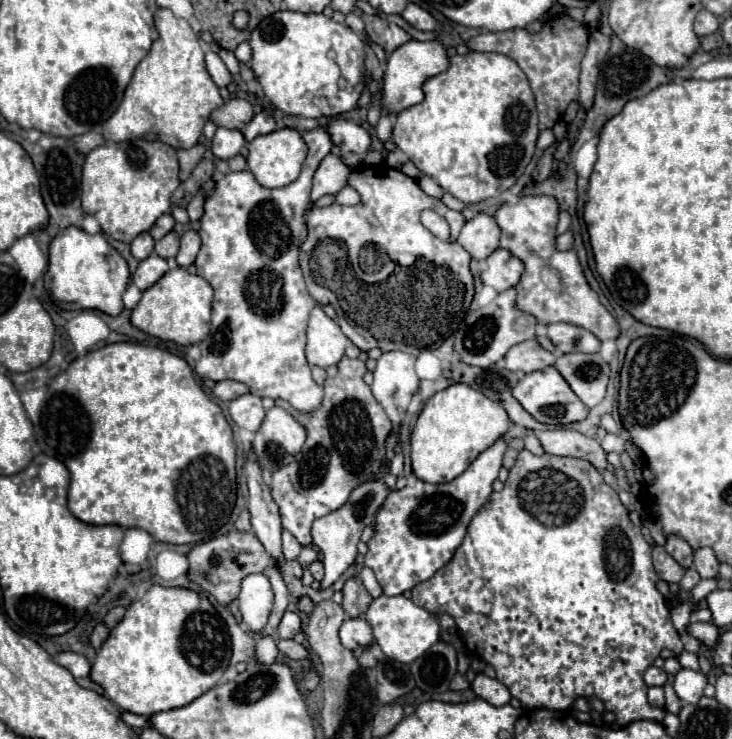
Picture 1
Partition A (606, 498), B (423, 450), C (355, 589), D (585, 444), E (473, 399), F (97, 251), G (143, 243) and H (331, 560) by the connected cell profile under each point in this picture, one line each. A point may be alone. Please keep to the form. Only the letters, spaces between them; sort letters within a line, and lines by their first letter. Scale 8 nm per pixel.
A
B E
C
D
F
G
H

